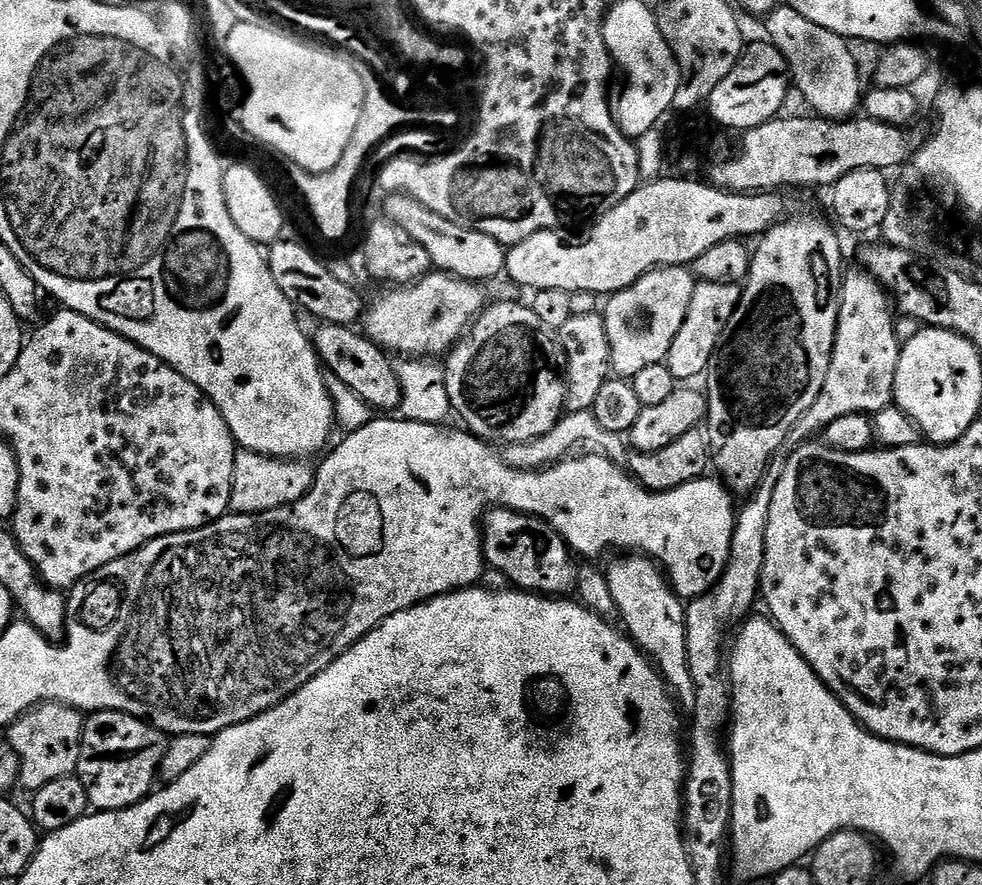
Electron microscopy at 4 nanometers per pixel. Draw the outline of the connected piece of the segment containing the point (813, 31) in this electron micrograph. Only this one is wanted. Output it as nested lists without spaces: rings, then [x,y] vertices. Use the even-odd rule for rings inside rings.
[[[777,6],[766,17],[770,42],[786,58],[791,83],[804,95],[817,117],[830,121],[847,121],[857,115],[862,104],[860,68],[852,57],[849,41],[834,34],[810,18],[802,18],[798,10]],[[857,108],[857,112],[856,112]]]

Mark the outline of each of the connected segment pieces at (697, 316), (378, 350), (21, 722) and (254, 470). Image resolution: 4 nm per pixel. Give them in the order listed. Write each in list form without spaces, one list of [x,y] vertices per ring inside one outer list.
[[[718,282],[697,283],[690,298],[682,330],[674,338],[668,351],[667,366],[677,382],[692,382],[695,376],[703,377],[708,370],[708,363],[722,338],[722,330],[730,322],[734,310],[740,301],[742,288],[740,284],[719,284]]]
[[[321,323],[319,327],[316,336],[314,332],[314,347],[317,356],[320,357],[321,365],[329,373],[332,371],[358,399],[365,400],[370,407],[381,408],[384,411],[381,413],[384,414],[391,413],[388,412],[391,408],[399,409],[403,394],[393,361],[388,361],[389,353],[368,339],[367,335],[359,331],[356,333],[355,327],[326,323]]]
[[[44,704],[8,726],[6,738],[20,758],[20,782],[35,792],[54,779],[73,775],[80,753],[83,715],[62,704]]]
[[[247,450],[237,451],[230,494],[231,511],[241,516],[253,516],[298,502],[312,489],[314,468],[308,464],[311,463],[278,460],[275,456]]]

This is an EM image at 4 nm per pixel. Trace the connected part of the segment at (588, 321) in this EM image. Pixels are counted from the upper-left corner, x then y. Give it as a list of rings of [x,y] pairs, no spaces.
[[[599,311],[572,316],[558,330],[558,343],[566,361],[566,408],[568,412],[587,412],[592,409],[604,383],[610,379],[612,359],[606,326]]]

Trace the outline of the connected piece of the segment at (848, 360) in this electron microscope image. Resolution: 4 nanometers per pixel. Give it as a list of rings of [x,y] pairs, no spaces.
[[[863,270],[855,271],[845,271],[842,276],[836,337],[826,386],[822,386],[822,394],[818,394],[814,406],[790,430],[789,449],[809,443],[815,432],[816,435],[823,433],[836,418],[846,418],[846,414],[875,414],[893,403],[894,374],[898,374],[902,347],[895,333],[894,301],[874,277]]]

